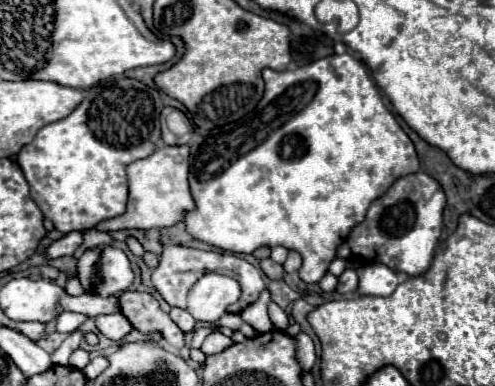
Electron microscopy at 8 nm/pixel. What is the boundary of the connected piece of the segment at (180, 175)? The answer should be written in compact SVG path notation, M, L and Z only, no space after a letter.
M159 146L151 156L135 160L127 166L129 180L129 202L127 212L103 224L97 224L99 230L147 230L147 228L165 228L183 220L185 212L195 208L191 198L189 182L189 146Z

